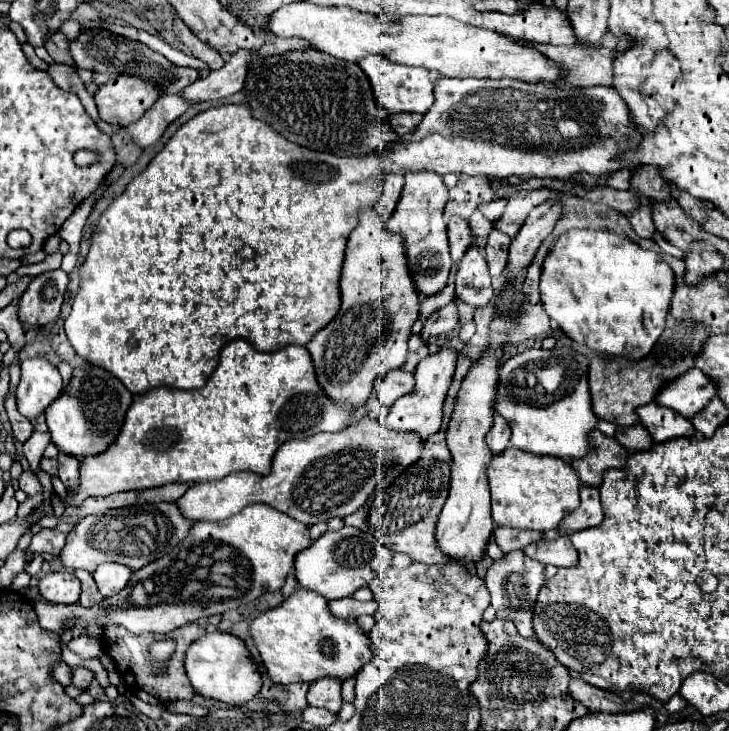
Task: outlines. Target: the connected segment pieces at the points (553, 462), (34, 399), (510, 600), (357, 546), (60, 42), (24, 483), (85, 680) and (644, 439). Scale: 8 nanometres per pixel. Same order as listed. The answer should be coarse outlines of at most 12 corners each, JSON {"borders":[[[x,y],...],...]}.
{"borders":[[[517,448],[487,468],[497,526],[547,532],[579,504],[567,460]],[[47,358],[21,362],[17,406],[41,416],[63,380]],[[523,552],[493,562],[485,576],[497,618],[537,640],[533,606],[545,566]],[[353,526],[295,556],[299,586],[353,596],[391,564],[391,550]],[[57,32],[45,44],[57,64],[73,66],[69,40]],[[21,472],[19,488],[33,496],[41,484],[33,472]],[[87,668],[73,670],[73,686],[87,690],[93,672]],[[645,426],[617,428],[615,440],[629,452],[653,446]]]}

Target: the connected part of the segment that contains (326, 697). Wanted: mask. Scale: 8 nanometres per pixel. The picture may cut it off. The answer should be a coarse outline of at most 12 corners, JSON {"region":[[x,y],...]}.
{"region":[[323,678],[311,684],[307,704],[339,712],[341,682]]}

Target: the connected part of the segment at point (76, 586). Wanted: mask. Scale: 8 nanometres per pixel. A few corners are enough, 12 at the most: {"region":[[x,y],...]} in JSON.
{"region":[[49,572],[39,592],[53,604],[75,604],[81,582],[73,572]]}

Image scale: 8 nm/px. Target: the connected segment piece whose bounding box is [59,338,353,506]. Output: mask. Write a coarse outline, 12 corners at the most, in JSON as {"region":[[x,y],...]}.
{"region":[[231,340],[207,384],[137,394],[59,498],[269,474],[347,426],[305,346]]}

